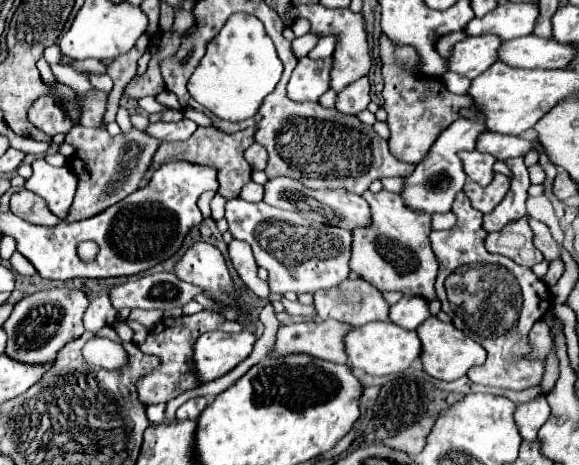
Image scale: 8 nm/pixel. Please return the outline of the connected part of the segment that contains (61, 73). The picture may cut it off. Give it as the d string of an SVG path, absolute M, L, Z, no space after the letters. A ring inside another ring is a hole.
M51 64L51 72L57 80L57 84L67 84L69 88L75 88L75 90L83 90L87 92L91 88L89 80L81 74L77 74L75 70L67 68L67 66L61 66L61 64Z

